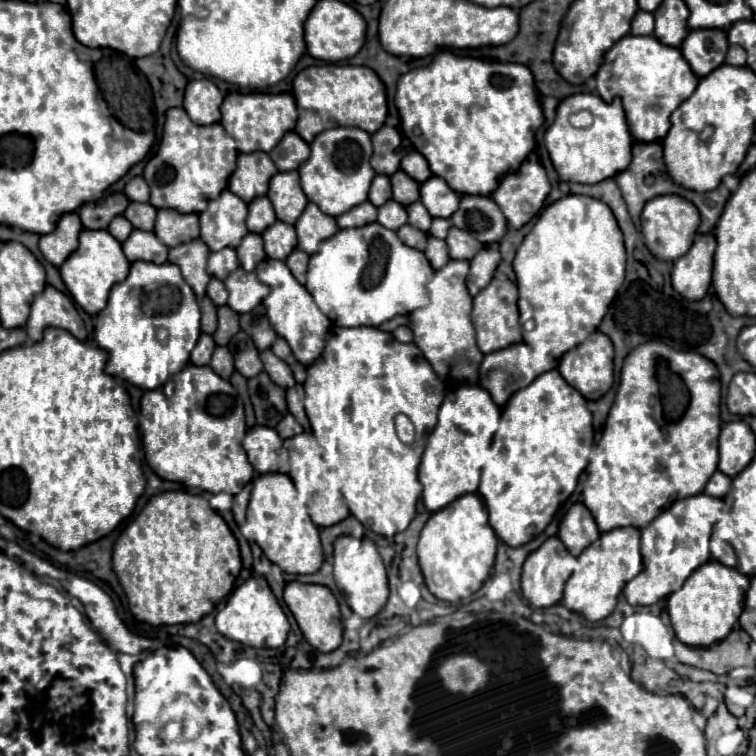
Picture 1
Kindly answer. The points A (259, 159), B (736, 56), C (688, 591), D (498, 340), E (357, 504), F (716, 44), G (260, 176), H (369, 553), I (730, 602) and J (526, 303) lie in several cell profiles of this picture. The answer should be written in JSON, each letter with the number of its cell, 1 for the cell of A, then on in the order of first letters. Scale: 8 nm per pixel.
{"A":1,"B":2,"C":3,"D":4,"E":5,"F":6,"G":1,"H":7,"I":3,"J":8}

